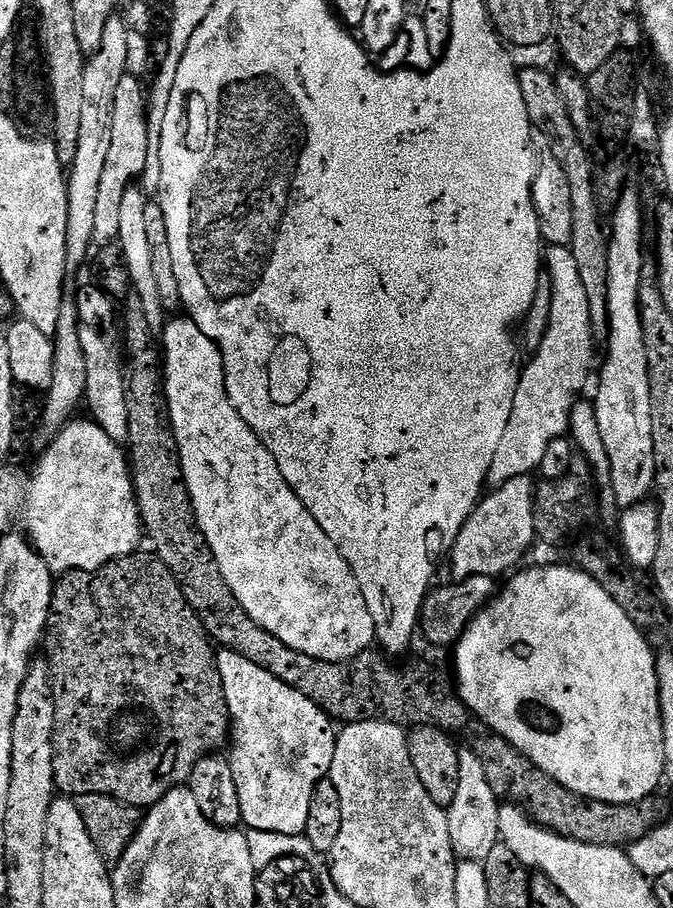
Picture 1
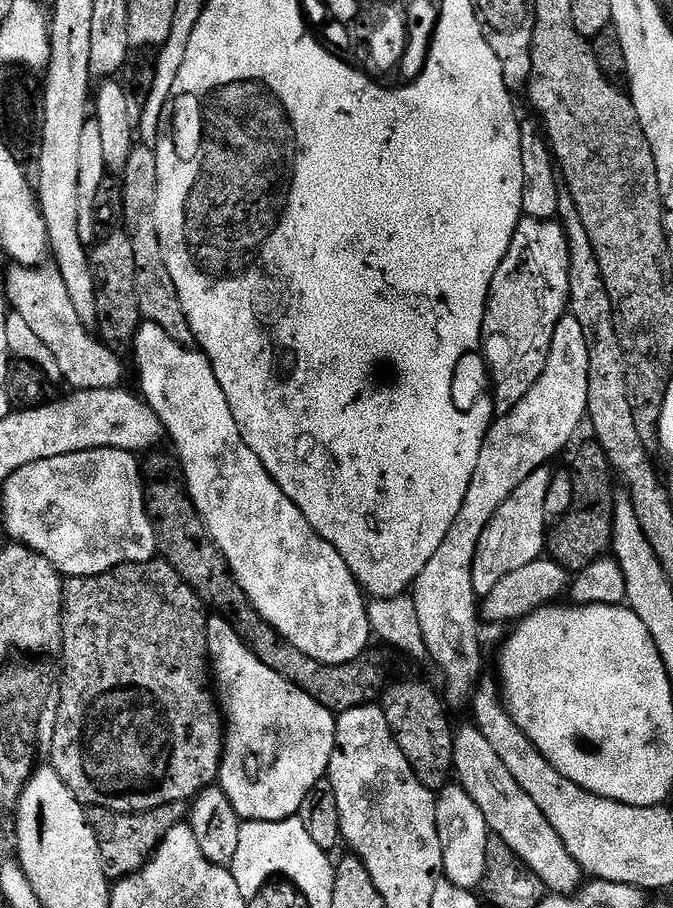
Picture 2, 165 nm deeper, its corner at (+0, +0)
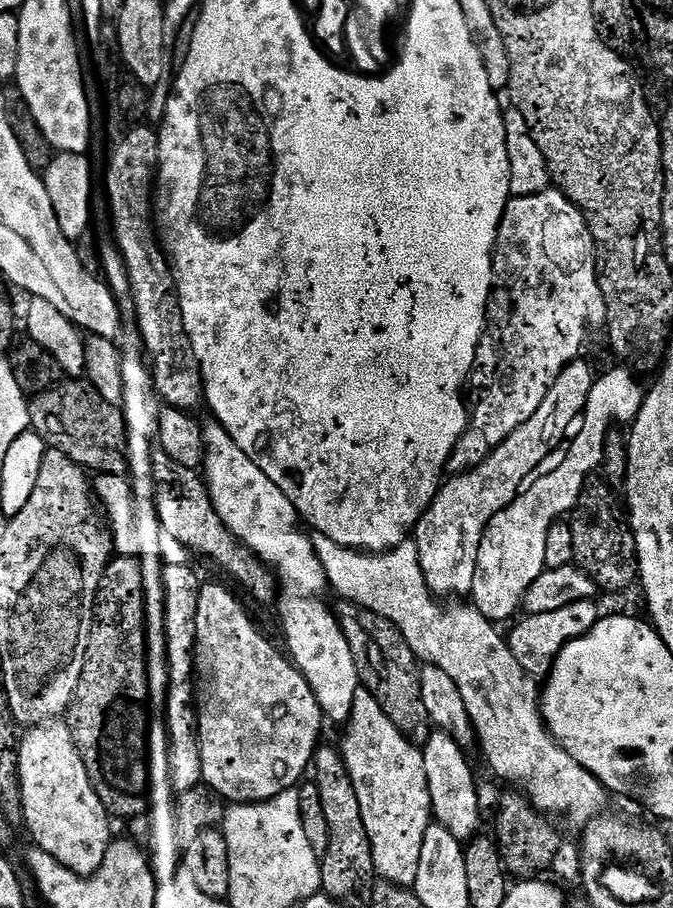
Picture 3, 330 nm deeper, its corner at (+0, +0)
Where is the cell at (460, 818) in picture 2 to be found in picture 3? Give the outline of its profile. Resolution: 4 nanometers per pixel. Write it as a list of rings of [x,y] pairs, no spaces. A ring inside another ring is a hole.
[[[438,728],[429,733],[423,748],[426,762],[427,784],[431,790],[432,811],[435,821],[446,825],[447,829],[462,842],[472,840],[479,833],[482,809],[478,802],[479,788],[467,751],[445,730]]]

